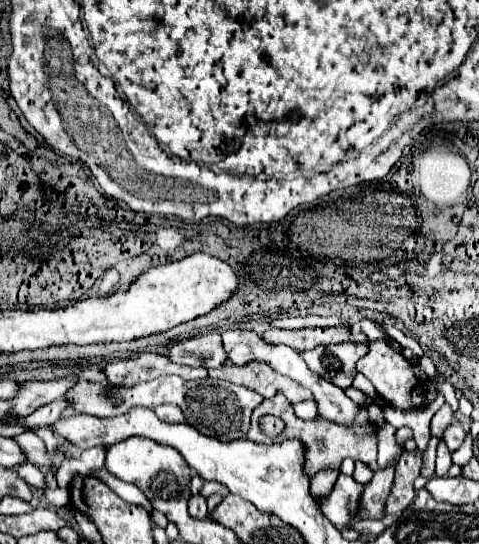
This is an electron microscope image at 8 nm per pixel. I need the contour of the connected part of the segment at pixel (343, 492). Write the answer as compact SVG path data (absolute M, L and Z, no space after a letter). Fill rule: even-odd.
M339 474L331 494L327 494L325 498L319 498L319 506L323 510L323 514L337 526L343 528L343 520L351 520L353 512L359 506L359 494L361 494L363 486L357 484L351 476Z

